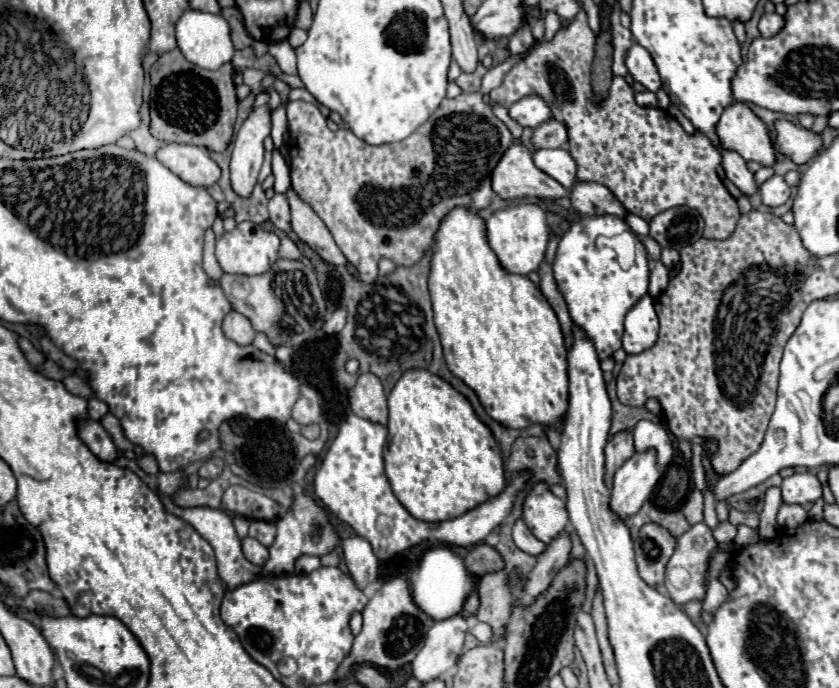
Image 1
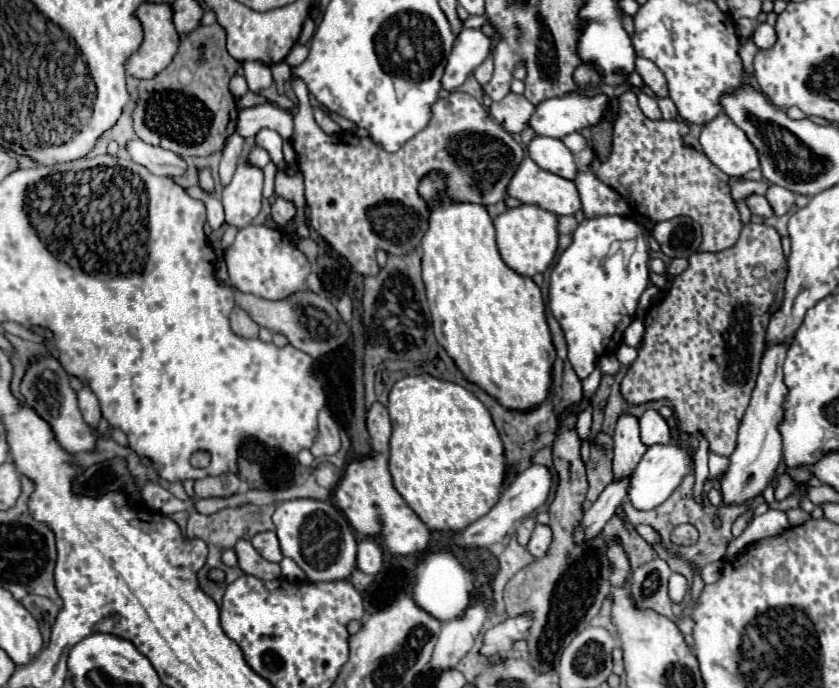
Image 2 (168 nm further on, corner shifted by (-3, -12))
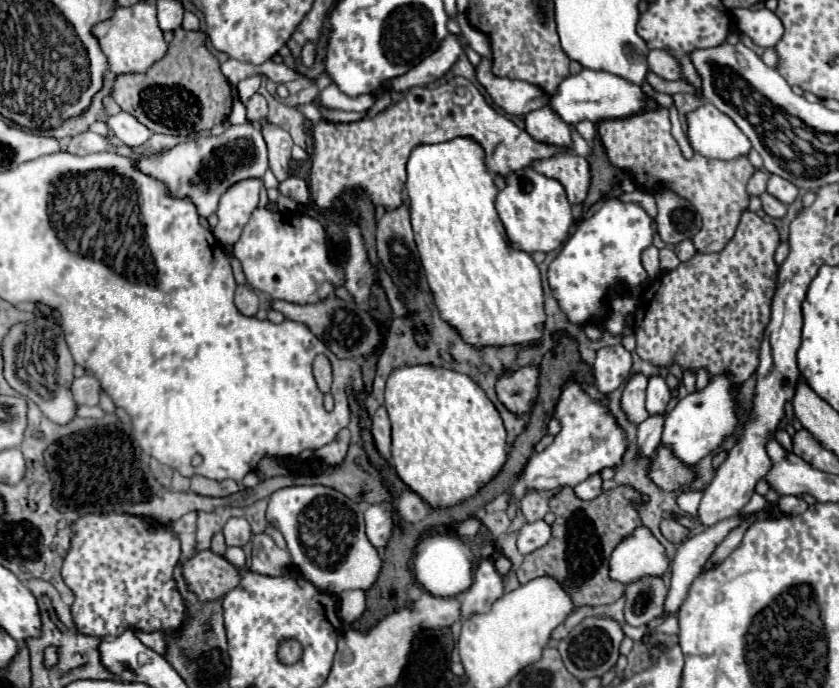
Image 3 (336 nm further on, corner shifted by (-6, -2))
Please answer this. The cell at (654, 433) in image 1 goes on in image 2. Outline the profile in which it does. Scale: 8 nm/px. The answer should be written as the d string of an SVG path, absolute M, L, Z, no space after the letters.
M647 410L641 418L641 442L645 446L653 446L653 444L669 444L671 442L671 432L667 422L661 418L659 412L655 410Z

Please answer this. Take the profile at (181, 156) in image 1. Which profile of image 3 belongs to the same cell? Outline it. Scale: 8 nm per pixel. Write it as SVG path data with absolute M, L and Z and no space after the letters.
M118 112L118 114L112 114L108 116L106 120L108 128L128 146L136 148L136 146L142 146L148 136L150 136L150 130L146 126L142 126L132 114L128 112Z

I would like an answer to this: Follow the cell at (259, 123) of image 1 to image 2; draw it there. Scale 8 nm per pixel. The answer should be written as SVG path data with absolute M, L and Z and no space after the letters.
M241 160L233 174L233 180L223 188L225 222L237 228L245 228L261 210L261 188L263 170L253 166L249 160Z

